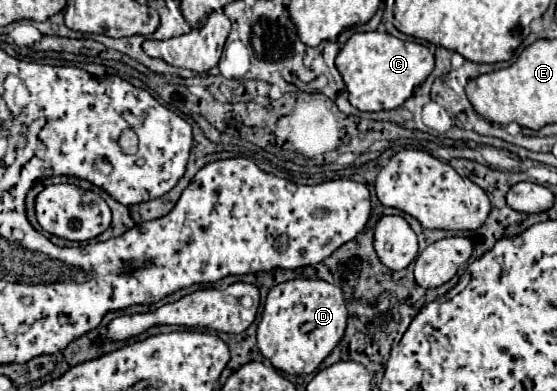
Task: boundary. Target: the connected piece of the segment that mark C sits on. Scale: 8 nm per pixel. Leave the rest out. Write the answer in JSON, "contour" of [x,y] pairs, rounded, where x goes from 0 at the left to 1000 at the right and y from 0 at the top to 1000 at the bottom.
{"contour":[[[636,84],[603,146],[628,263],[646,284],[693,284],[718,274],[779,176],[779,141],[765,115],[722,105],[697,84]]]}

